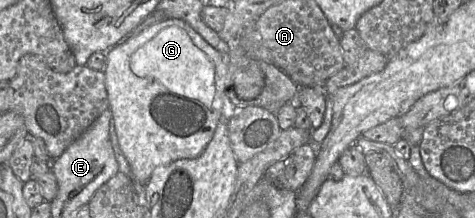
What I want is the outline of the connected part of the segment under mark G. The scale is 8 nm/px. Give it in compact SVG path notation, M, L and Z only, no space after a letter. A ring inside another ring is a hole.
M168 18L164 21L147 27L141 32L124 38L111 49L107 50L105 58L105 86L108 94L109 109L116 134L118 136L120 150L127 159L131 172L136 181L146 184L155 168L167 165L179 159L194 159L202 154L211 141L215 129L222 117L230 119L233 116L235 106L226 94L226 81L229 70L229 60L212 47L199 33L197 33L186 21L177 18Z

